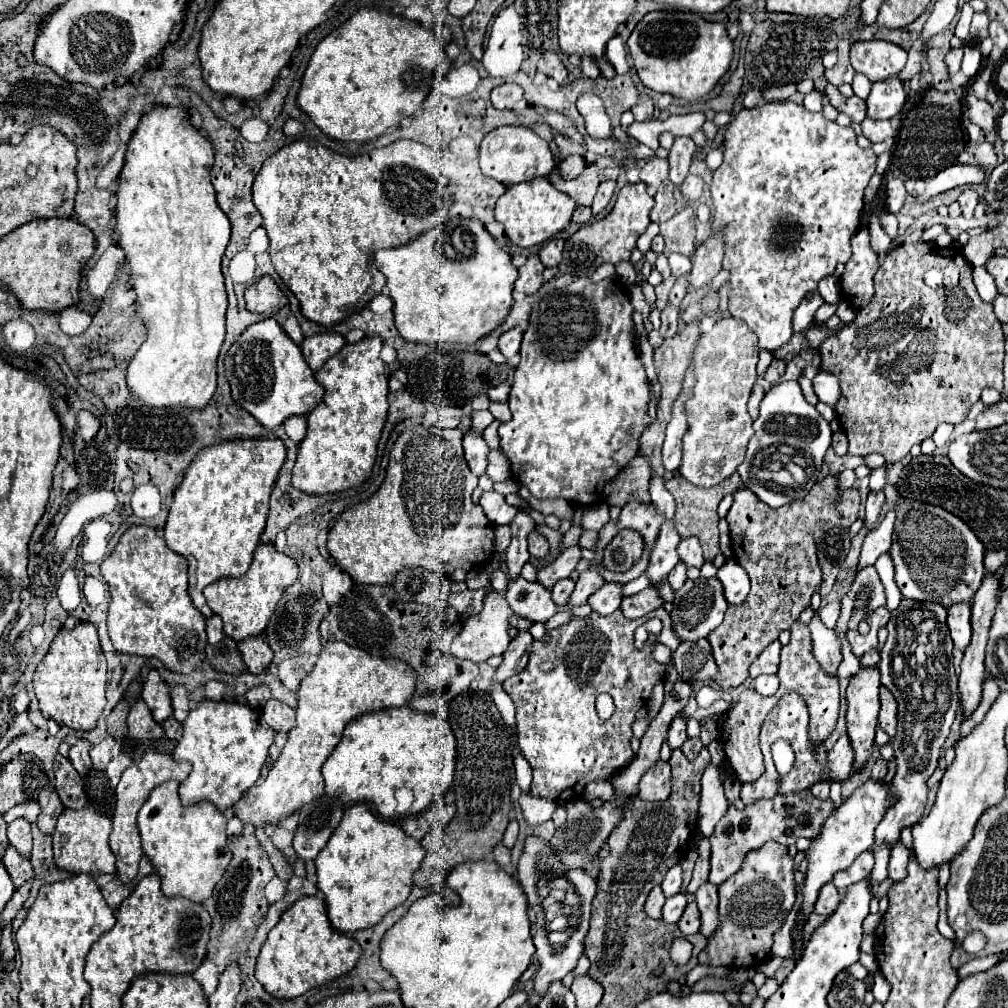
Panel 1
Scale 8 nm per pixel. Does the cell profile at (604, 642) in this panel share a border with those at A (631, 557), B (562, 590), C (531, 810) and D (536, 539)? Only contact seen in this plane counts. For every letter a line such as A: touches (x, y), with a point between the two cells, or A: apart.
A: apart
B: apart
C: touches (544, 798)
D: apart

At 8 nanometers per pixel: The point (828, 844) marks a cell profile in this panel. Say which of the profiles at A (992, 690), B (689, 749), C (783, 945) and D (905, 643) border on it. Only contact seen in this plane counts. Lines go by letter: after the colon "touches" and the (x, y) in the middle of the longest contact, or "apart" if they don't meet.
A: apart
B: apart
C: touches (801, 896)
D: touches (884, 814)

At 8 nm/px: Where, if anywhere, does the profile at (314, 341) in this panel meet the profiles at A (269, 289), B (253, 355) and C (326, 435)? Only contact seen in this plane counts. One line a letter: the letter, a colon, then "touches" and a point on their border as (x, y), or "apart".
A: apart
B: touches (305, 360)
C: touches (330, 357)

